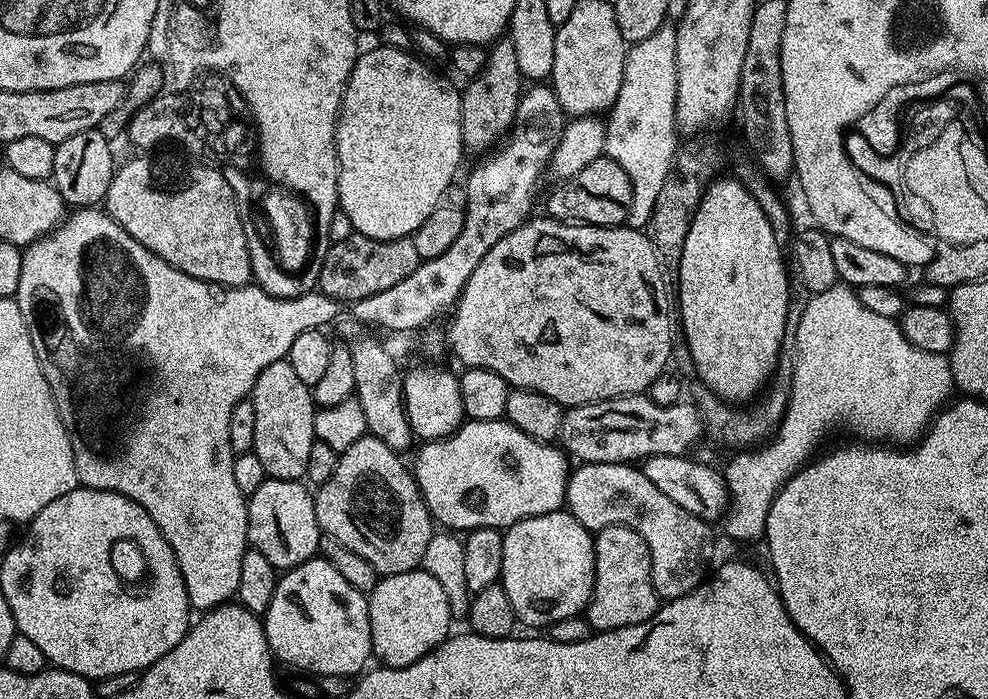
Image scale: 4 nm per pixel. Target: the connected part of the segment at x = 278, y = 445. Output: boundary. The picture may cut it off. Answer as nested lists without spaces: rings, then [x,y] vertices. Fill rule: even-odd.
[[[287,359],[274,362],[258,374],[250,399],[254,402],[254,446],[252,451],[262,462],[265,473],[274,480],[299,480],[306,477],[306,462],[310,446],[317,440],[314,418],[318,411],[312,399],[312,389],[298,378]]]

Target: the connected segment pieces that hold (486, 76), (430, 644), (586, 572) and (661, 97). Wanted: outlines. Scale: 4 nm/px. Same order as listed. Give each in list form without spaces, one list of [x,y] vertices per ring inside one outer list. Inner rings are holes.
[[[501,38],[487,49],[484,68],[463,85],[460,93],[462,142],[469,153],[489,151],[512,127],[521,98],[522,77],[511,38]]]
[[[423,570],[381,576],[367,598],[372,655],[381,665],[389,668],[410,666],[427,652],[433,652],[450,635],[448,627],[454,623],[452,607],[448,605],[446,594],[442,594],[442,586]]]
[[[567,510],[542,514],[534,518],[526,518],[522,522],[515,524],[514,527],[507,529],[503,533],[503,537],[502,574],[500,575],[500,580],[506,590],[506,598],[510,598],[510,606],[514,606],[517,621],[521,625],[529,624],[532,628],[547,629],[554,622],[562,622],[562,618],[581,615],[587,609],[590,598],[592,597],[592,587],[594,586],[594,536],[586,526],[582,526],[582,522],[578,522],[578,518],[574,518],[572,513]]]
[[[665,22],[650,38],[642,38],[642,42],[631,45],[624,54],[624,77],[622,90],[618,90],[618,98],[612,103],[606,116],[606,142],[604,150],[607,156],[622,170],[626,170],[626,178],[630,178],[632,197],[628,211],[627,227],[647,229],[648,219],[654,210],[654,202],[658,202],[658,193],[662,191],[662,182],[666,182],[672,173],[678,147],[678,129],[676,127],[676,90],[678,74],[676,73],[676,30],[671,23]]]

